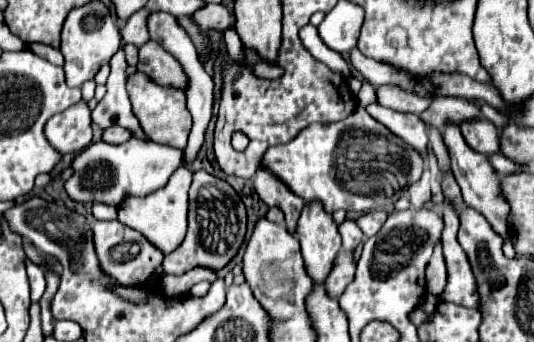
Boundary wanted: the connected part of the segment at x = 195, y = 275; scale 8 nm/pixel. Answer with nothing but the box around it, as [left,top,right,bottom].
[160,268,218,296]

